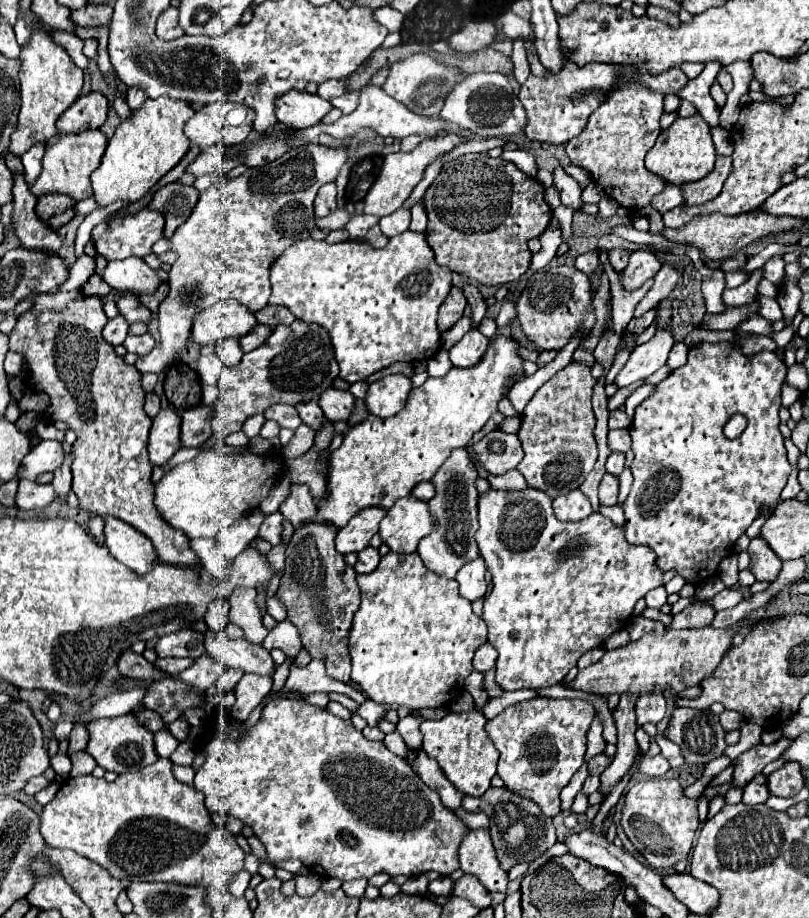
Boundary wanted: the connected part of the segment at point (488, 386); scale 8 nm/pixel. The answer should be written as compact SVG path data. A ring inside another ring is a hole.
M497 335L489 339L489 347L475 367L453 367L445 377L429 377L421 387L413 389L407 399L407 405L403 407L403 411L399 411L399 415L391 415L387 419L369 415L359 425L349 427L341 447L331 453L327 467L329 495L323 503L317 505L317 517L313 521L335 523L337 527L343 527L347 519L351 519L357 511L373 505L389 509L397 499L409 495L409 491L417 483L431 481L439 465L451 455L451 449L467 447L471 443L473 433L479 431L487 423L487 419L497 411L497 403L509 391L509 381L523 375L523 357L519 355L519 349L521 343L513 337Z

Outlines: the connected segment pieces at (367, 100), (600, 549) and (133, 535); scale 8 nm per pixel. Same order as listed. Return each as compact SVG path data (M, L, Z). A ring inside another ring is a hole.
M367 85L361 91L359 97L359 107L351 113L351 115L343 115L339 121L333 124L318 123L315 126L305 129L292 130L287 134L288 142L292 148L299 147L303 143L318 143L319 136L322 133L329 133L335 139L343 139L351 133L355 133L359 127L371 127L375 129L381 137L395 137L395 139L403 139L405 135L423 135L423 137L435 137L435 135L443 135L449 131L449 123L441 117L425 117L425 115L415 115L411 109L407 109L403 103L395 101L391 95L387 95L381 87L375 85Z
M525 489L525 491L487 491L485 495L479 497L479 529L477 529L477 545L479 553L483 555L487 563L487 571L493 577L493 593L485 599L483 605L483 621L487 623L489 629L489 643L497 649L497 669L495 669L495 681L505 689L505 691L517 691L517 689L543 689L543 687L553 687L563 681L563 677L577 665L577 659L591 651L601 647L615 631L623 629L625 623L631 619L635 603L647 595L647 591L657 589L663 585L663 573L659 571L659 565L655 565L655 553L649 547L643 545L631 545L627 543L623 529L615 527L607 517L601 513L593 513L591 517L577 521L577 523L563 523L553 515L551 509L551 497L545 495L543 491L537 489Z
M105 519L105 545L117 561L137 573L147 573L157 559L151 541L141 531L135 531L133 527L129 527L129 523L123 523L121 519Z

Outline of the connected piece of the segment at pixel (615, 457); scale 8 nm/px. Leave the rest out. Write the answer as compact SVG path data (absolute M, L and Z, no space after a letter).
M611 453L609 459L607 459L607 471L611 475L619 475L623 469L625 469L625 455L623 453Z

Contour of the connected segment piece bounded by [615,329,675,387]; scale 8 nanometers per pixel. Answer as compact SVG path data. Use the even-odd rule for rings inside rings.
M657 329L655 335L647 343L633 349L629 361L625 363L625 367L615 379L617 387L627 387L635 381L641 381L649 377L651 373L655 373L659 367L663 367L673 343L675 341L673 341L671 331Z

